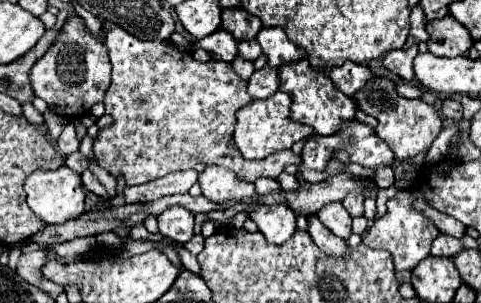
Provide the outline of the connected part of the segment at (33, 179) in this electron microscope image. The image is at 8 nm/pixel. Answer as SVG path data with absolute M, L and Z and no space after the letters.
M62 165L56 171L34 171L26 183L24 191L28 195L28 207L36 213L46 223L66 223L68 219L74 219L82 215L84 209L84 191L82 191L82 181L80 175Z

